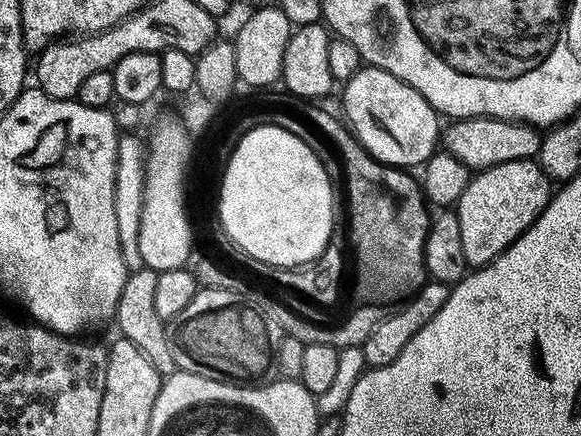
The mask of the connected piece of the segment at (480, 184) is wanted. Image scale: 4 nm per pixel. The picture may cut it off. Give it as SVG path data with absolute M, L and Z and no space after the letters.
M530 159L509 161L499 167L489 167L478 172L465 193L461 193L457 204L461 249L465 249L468 264L478 269L492 263L502 251L506 251L531 228L552 194L553 187L547 174L540 169L538 162Z

